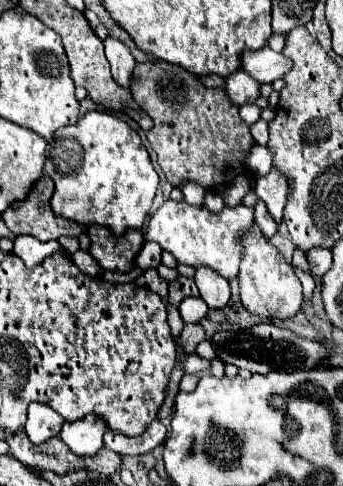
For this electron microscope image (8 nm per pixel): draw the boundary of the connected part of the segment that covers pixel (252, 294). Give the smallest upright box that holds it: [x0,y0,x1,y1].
[240,224,302,318]

